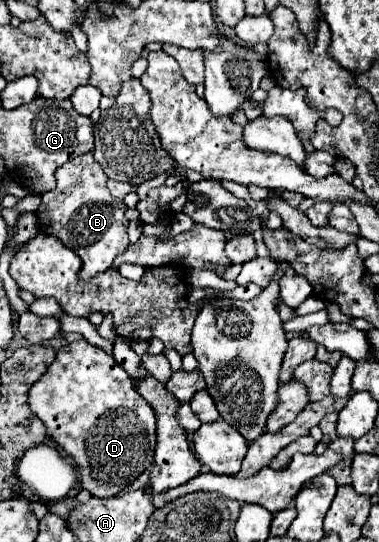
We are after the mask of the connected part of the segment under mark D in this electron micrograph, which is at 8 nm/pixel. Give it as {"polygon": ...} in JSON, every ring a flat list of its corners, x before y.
{"polygon":[[86,340,72,342,58,350,52,368,28,392,32,412,46,424,48,436,78,464,80,484,96,498,112,498,128,488,154,462,156,448,156,414,152,406,136,394,134,380,104,350]]}

